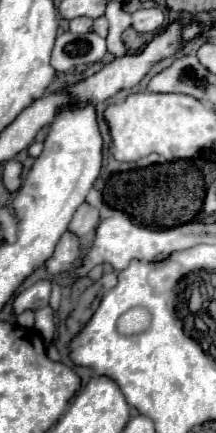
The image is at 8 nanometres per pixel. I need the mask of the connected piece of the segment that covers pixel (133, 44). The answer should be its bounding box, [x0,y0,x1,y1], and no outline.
[122,29,150,53]

